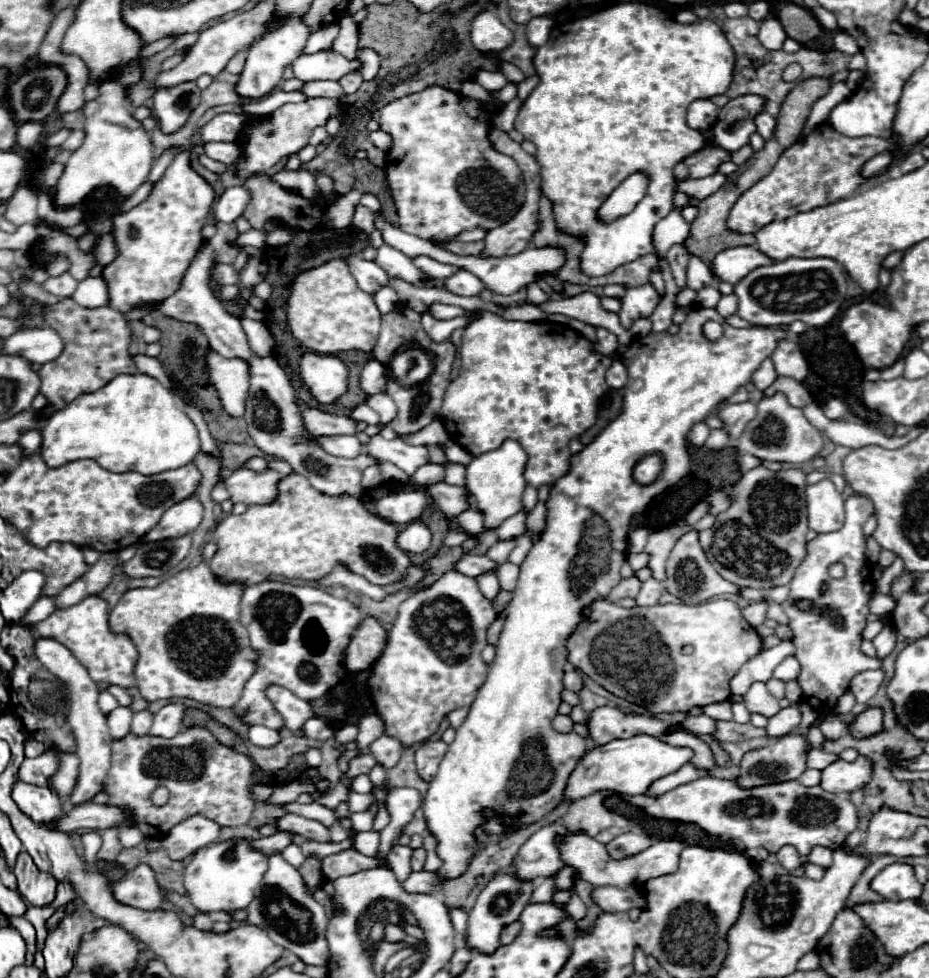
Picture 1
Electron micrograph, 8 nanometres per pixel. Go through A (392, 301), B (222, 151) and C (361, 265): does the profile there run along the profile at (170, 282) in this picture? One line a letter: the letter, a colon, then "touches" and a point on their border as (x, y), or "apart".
A: apart
B: apart
C: apart

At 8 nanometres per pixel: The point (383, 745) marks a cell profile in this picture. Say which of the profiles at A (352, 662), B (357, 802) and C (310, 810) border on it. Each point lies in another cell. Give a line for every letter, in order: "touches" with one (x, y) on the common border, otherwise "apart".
A: apart
B: apart
C: apart

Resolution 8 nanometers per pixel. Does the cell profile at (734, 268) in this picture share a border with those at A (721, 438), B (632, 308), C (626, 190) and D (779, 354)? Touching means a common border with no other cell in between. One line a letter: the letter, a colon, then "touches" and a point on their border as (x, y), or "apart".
A: apart
B: apart
C: apart
D: apart

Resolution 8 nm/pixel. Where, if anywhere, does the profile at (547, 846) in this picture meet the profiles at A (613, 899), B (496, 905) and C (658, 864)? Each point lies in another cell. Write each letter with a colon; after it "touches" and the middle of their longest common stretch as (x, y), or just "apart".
A: apart
B: touches (520, 877)
C: touches (558, 847)

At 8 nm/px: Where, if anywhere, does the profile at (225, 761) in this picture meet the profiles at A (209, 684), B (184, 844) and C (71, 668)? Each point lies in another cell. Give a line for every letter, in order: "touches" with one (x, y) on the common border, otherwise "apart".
A: apart
B: touches (189, 817)
C: touches (110, 764)

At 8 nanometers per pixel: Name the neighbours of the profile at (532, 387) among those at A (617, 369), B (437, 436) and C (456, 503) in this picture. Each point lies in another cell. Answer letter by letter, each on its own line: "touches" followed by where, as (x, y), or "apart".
A: touches (605, 374)
B: touches (445, 428)
C: apart

